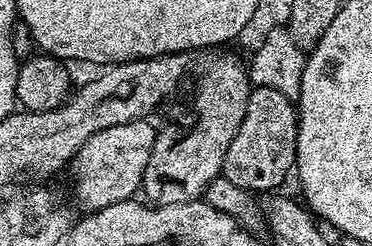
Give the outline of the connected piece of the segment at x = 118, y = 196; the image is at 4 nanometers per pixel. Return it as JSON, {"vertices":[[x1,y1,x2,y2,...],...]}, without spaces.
{"vertices":[[143,118,120,126,108,126,108,130,92,134,92,138,80,146,68,165,68,172,74,175,74,196,86,210,124,202,141,189,144,166,148,166,148,154,152,154,156,135,156,128,150,122]]}

